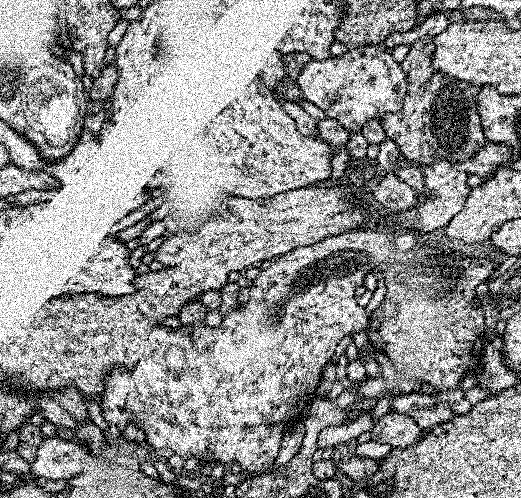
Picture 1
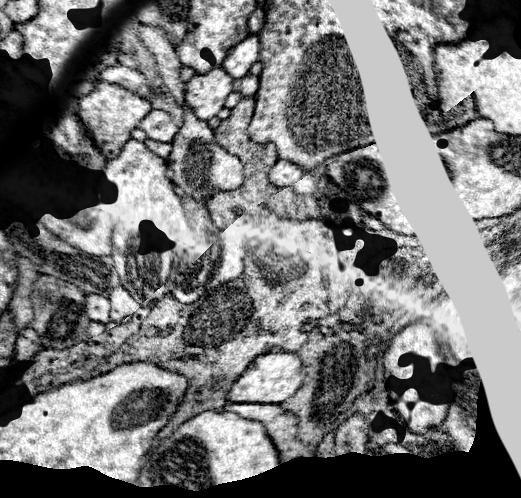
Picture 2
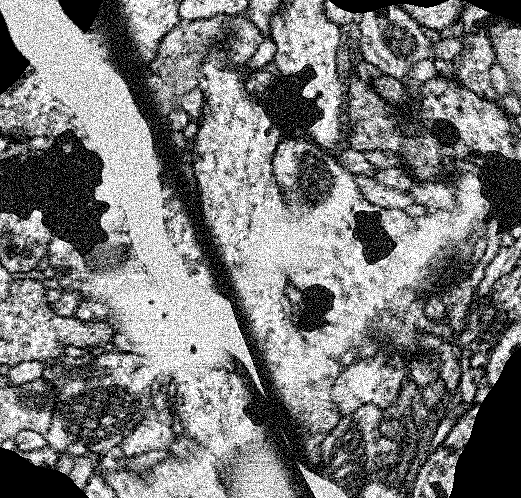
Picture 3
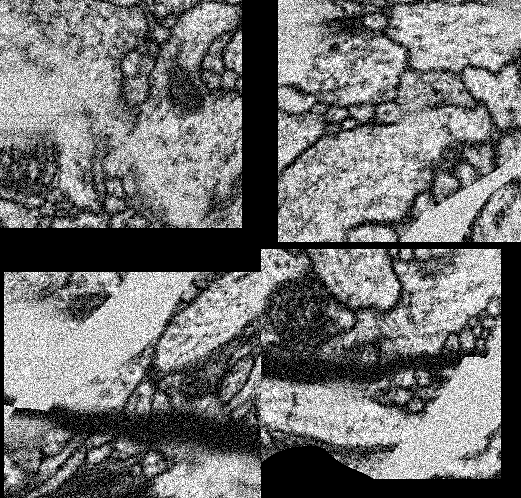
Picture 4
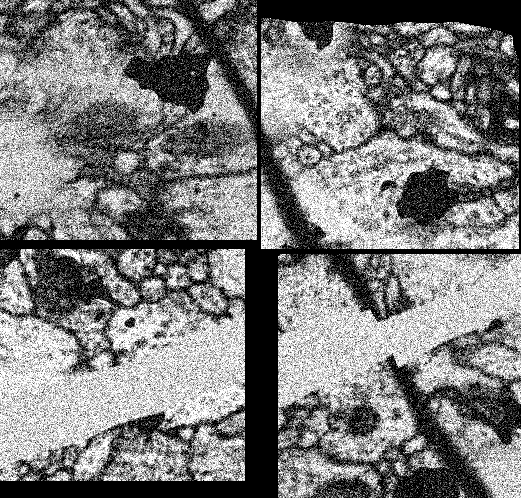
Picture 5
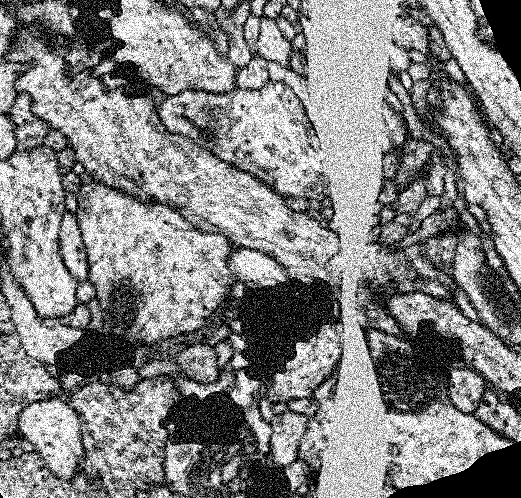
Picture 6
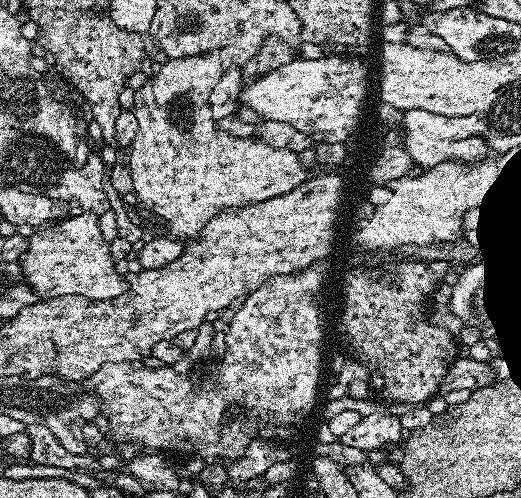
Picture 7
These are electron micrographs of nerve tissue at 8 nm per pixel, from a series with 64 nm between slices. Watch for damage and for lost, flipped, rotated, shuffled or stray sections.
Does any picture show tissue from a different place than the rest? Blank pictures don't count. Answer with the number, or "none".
2

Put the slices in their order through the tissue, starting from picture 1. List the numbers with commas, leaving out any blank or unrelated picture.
1, 5, 7, 3, 4, 6

